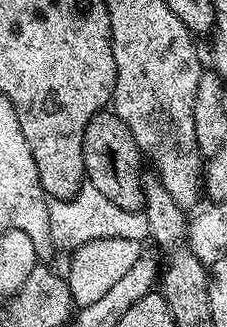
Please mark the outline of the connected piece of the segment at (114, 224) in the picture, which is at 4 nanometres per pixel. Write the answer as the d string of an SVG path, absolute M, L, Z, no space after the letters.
M89 181L71 199L55 199L50 203L50 232L54 238L55 248L73 253L84 244L102 238L124 238L141 244L150 239L148 217L145 210L129 211L120 209L120 205L112 205L96 185Z

